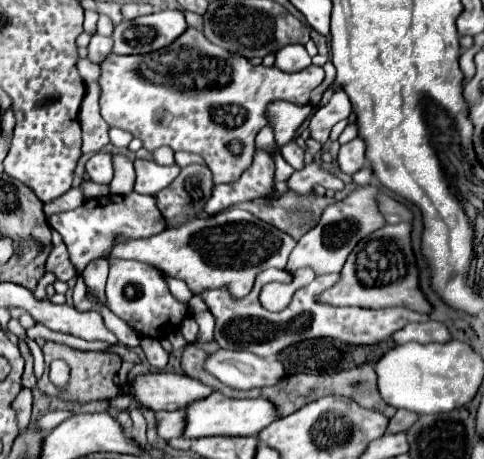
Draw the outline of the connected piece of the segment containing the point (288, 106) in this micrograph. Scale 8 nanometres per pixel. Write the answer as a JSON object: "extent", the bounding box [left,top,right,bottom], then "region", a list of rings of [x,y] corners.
{"extent":[265,100,311,142],"region":[[[277,100],[277,102],[271,102],[267,106],[265,118],[267,118],[269,126],[273,128],[277,142],[287,142],[293,138],[295,130],[309,116],[309,112],[311,112],[311,104],[295,106],[291,102]]]}

